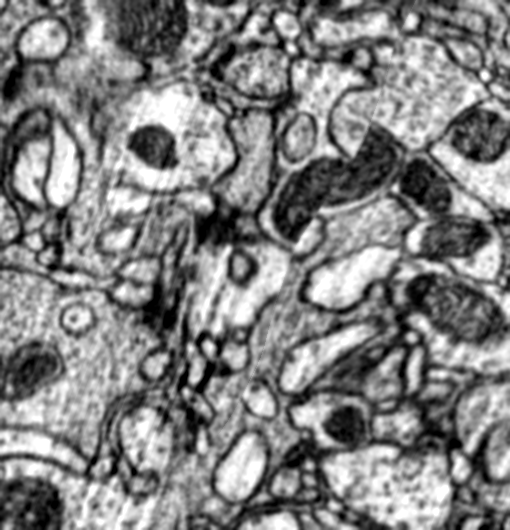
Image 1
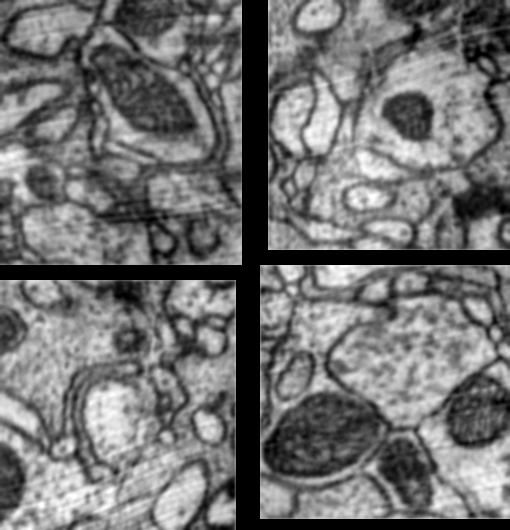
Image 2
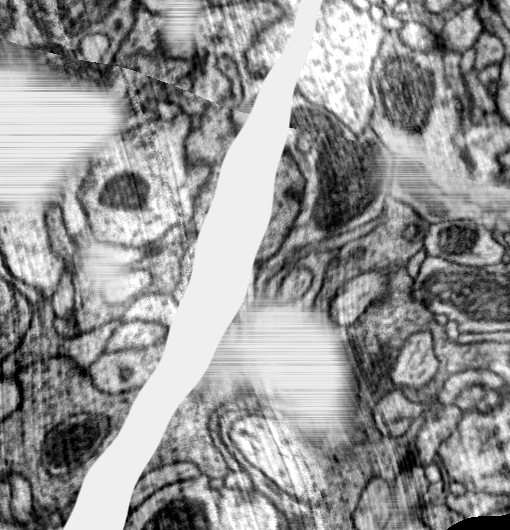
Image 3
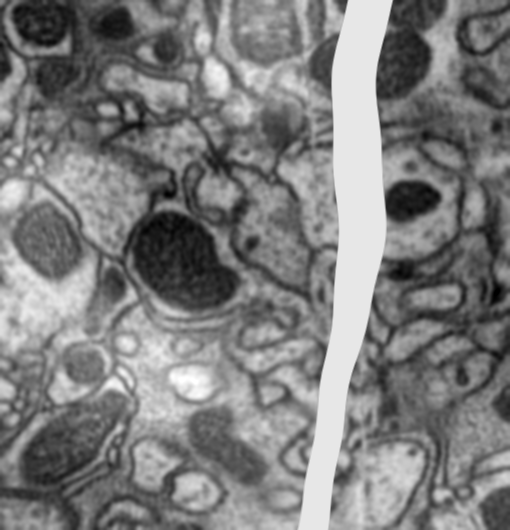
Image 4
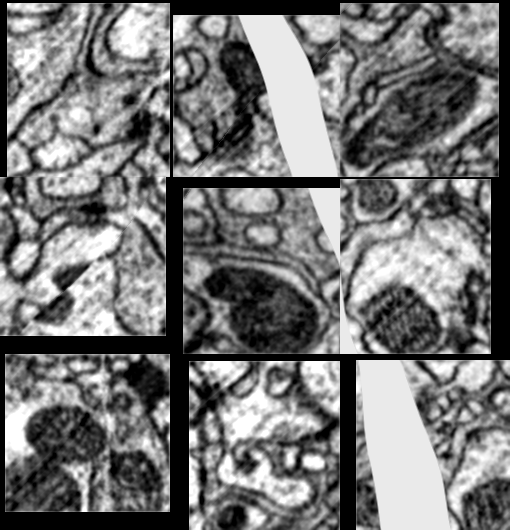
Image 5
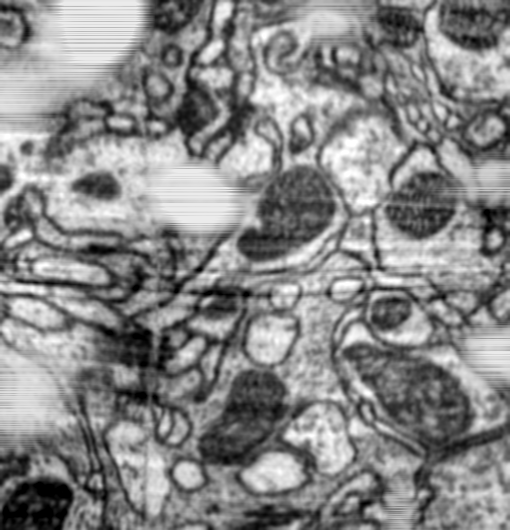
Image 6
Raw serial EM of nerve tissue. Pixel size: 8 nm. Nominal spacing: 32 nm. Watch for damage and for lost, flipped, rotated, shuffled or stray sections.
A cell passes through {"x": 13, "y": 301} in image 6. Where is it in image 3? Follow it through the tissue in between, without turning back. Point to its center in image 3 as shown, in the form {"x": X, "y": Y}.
{"x": 135, "y": 334}

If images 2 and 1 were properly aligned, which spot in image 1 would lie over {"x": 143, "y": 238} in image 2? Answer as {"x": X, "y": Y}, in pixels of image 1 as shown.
{"x": 441, "y": 468}

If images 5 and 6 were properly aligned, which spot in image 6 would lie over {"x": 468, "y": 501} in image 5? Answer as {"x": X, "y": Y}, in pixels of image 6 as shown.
{"x": 443, "y": 23}

